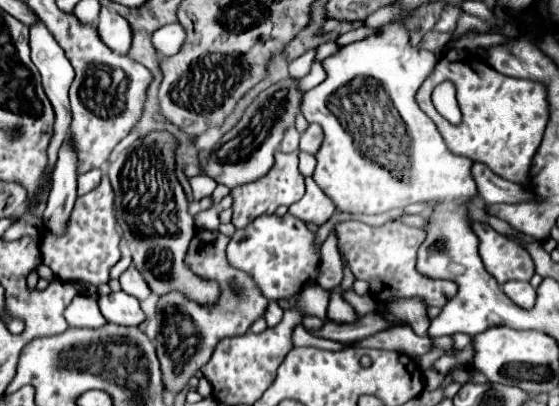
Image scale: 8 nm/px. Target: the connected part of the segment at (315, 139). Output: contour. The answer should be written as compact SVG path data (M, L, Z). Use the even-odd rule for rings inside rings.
M311 123L309 129L301 135L301 143L299 143L299 149L301 151L307 151L311 155L315 155L319 151L319 145L323 143L323 129L319 129L317 123Z

